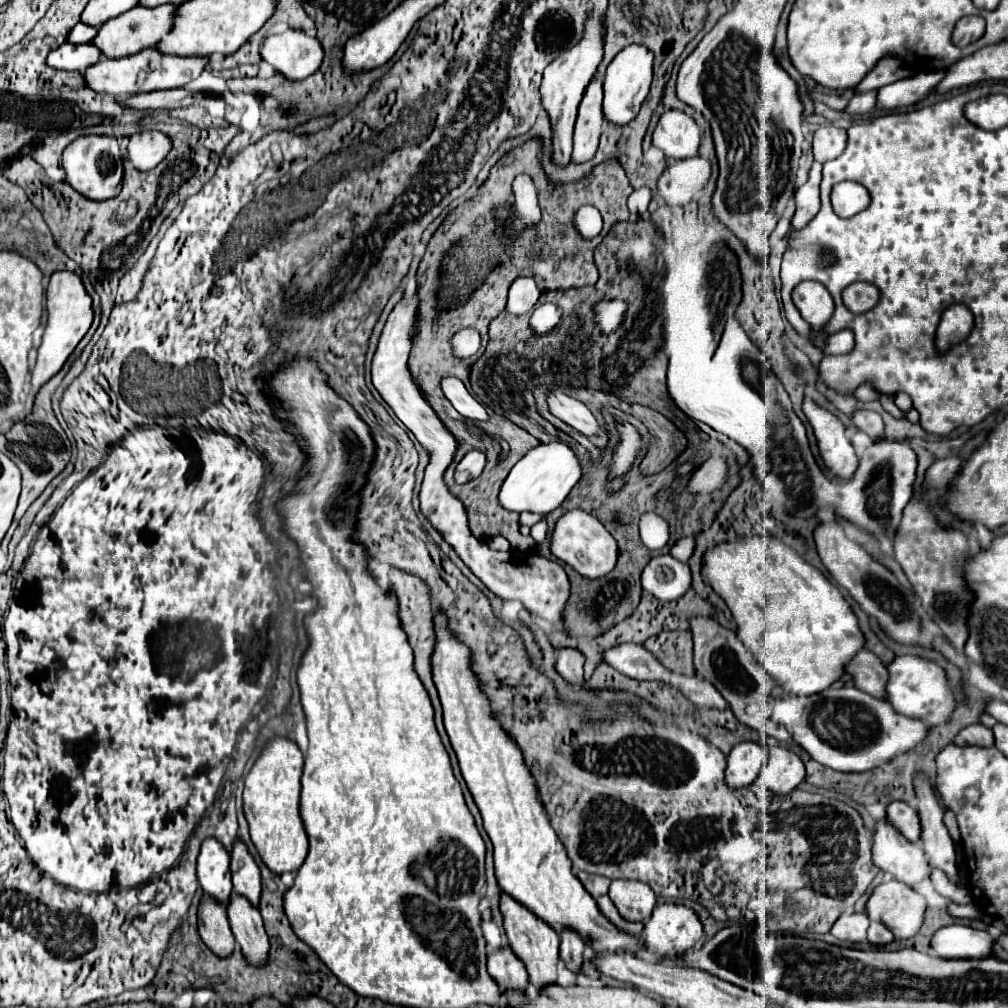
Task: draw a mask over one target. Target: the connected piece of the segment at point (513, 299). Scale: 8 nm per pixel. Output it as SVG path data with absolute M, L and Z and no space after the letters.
M517 277L513 285L509 287L509 301L507 301L507 311L513 315L529 313L537 301L539 301L539 287L533 277Z

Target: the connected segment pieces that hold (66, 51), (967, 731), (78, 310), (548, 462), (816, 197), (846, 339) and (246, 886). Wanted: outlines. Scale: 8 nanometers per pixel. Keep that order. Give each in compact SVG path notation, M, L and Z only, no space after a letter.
M63 43L57 51L49 53L47 63L57 69L65 71L85 71L93 63L101 59L101 51L93 43L85 45L73 45L73 43Z
M971 725L971 727L965 727L957 737L955 737L955 743L959 747L965 747L965 745L977 745L977 747L993 747L993 733L991 729L983 727L983 725Z
M55 271L49 279L49 285L47 285L47 327L45 327L45 333L43 333L43 341L41 341L41 347L37 349L37 363L33 367L33 373L31 373L31 393L29 393L29 401L31 397L41 389L41 385L45 385L61 367L63 363L67 361L67 357L73 353L73 349L77 347L77 343L83 339L83 335L89 331L91 323L93 323L93 309L91 309L91 297L87 295L85 287L83 287L83 281L79 275L71 273L71 271Z
M565 443L537 445L529 449L509 471L499 491L499 503L501 507L517 513L535 511L547 515L549 511L559 507L561 501L565 501L567 493L579 479L581 479L581 467L577 463L575 453Z
M815 161L809 171L807 183L803 187L799 187L795 193L797 211L793 215L793 229L801 229L805 223L809 223L809 219L813 219L813 215L820 209L822 169L823 165Z
M841 329L841 331L827 337L823 355L845 355L853 349L853 345L855 345L853 331L851 329Z
M235 841L235 847L231 851L231 875L233 891L237 895L243 895L245 899L249 899L249 903L253 903L253 907L257 907L261 897L261 875L259 867L241 841Z

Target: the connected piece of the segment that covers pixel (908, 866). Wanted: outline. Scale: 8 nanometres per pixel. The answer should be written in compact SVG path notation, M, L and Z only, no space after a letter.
M885 819L879 821L873 837L873 863L909 887L925 881L931 873L923 849L917 843L909 843Z

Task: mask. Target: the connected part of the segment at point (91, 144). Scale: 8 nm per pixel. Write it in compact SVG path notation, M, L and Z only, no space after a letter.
M87 135L79 137L63 151L63 169L67 173L67 183L81 195L93 201L107 201L119 195L123 179L123 157L119 143L109 135Z

